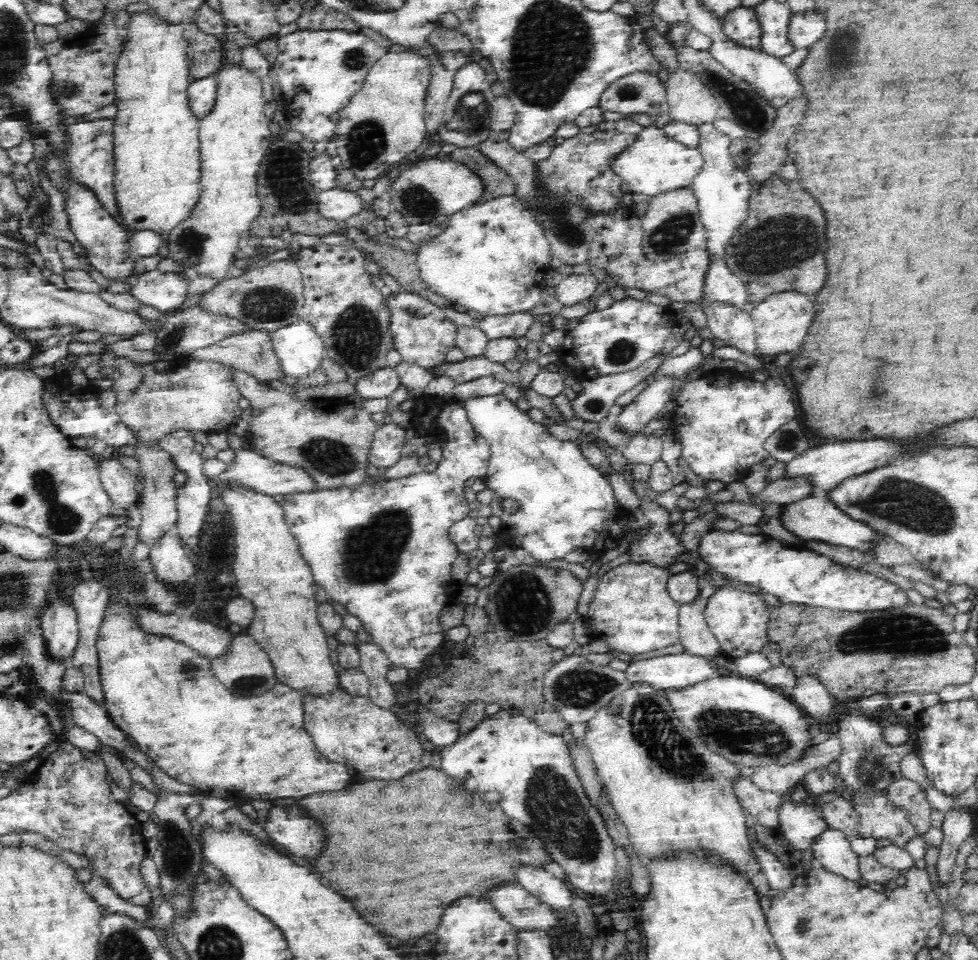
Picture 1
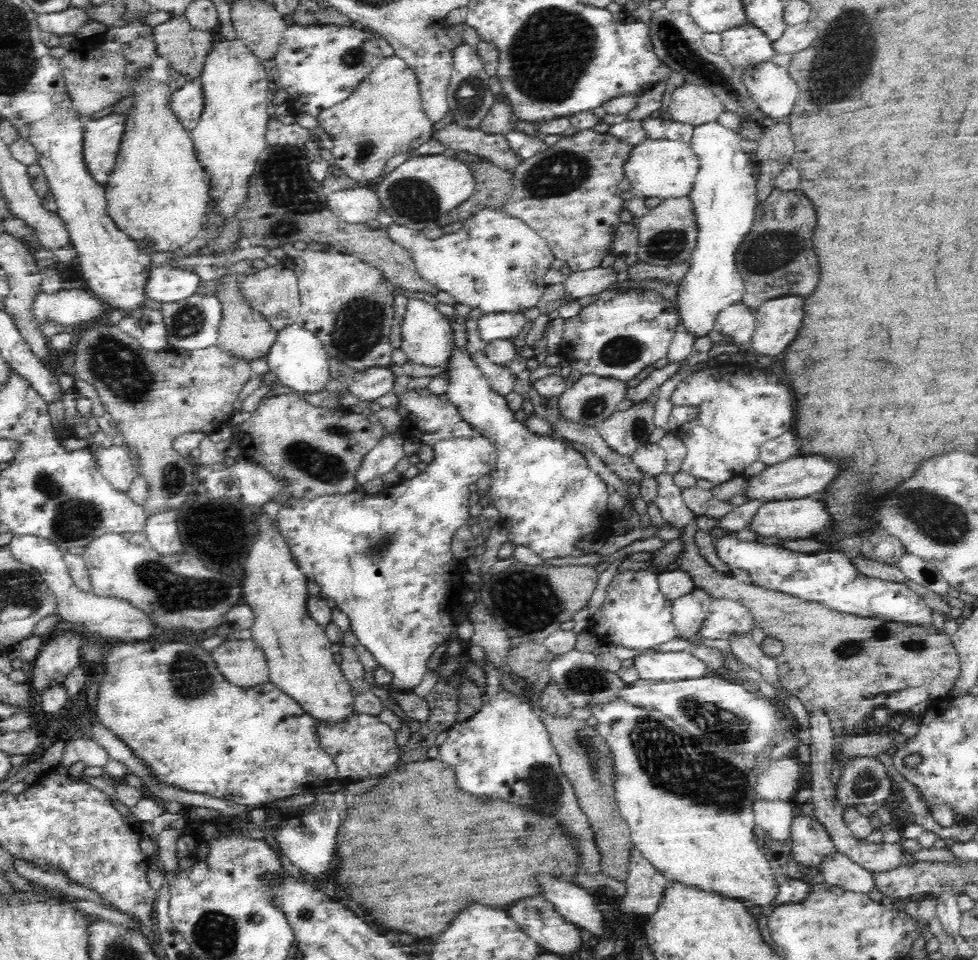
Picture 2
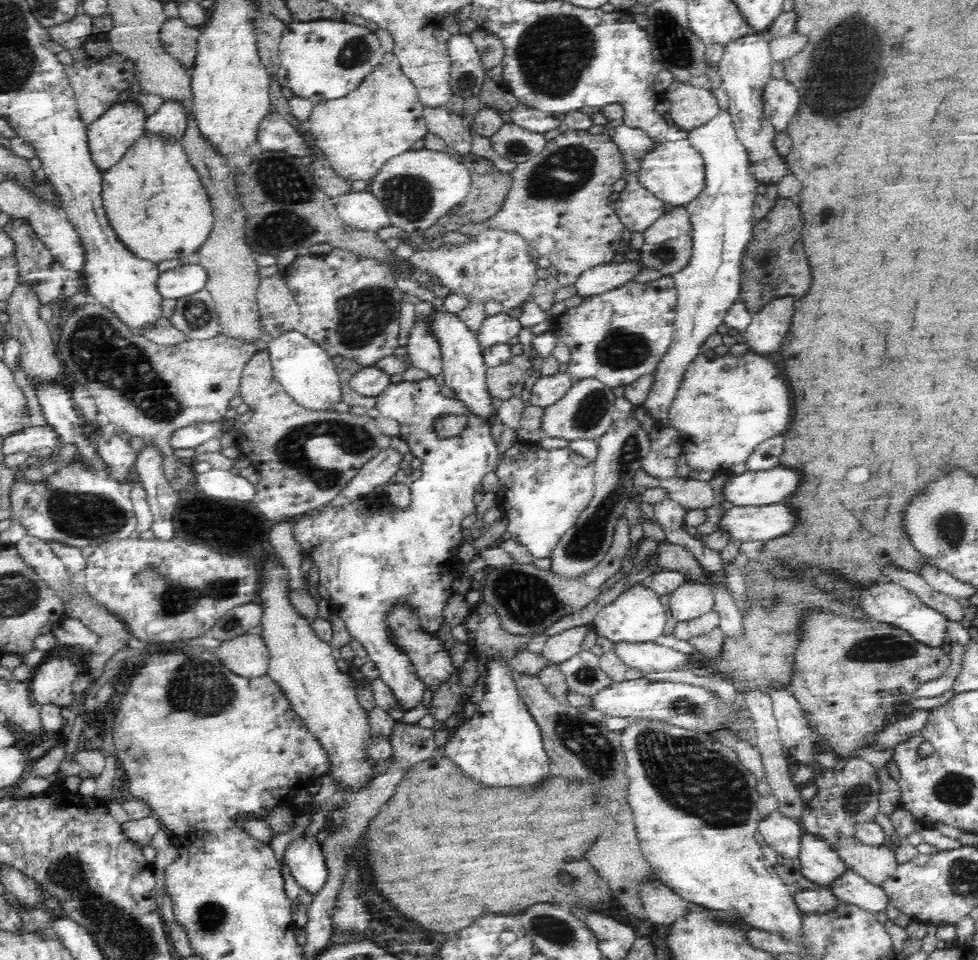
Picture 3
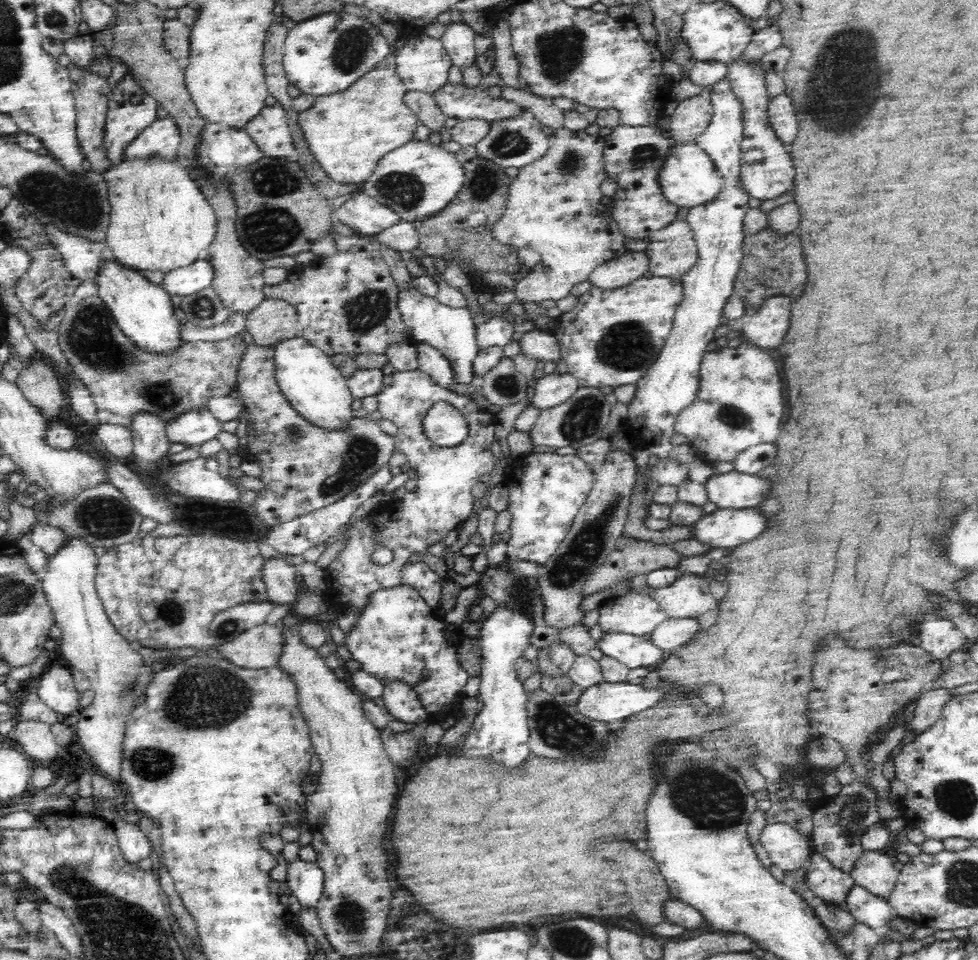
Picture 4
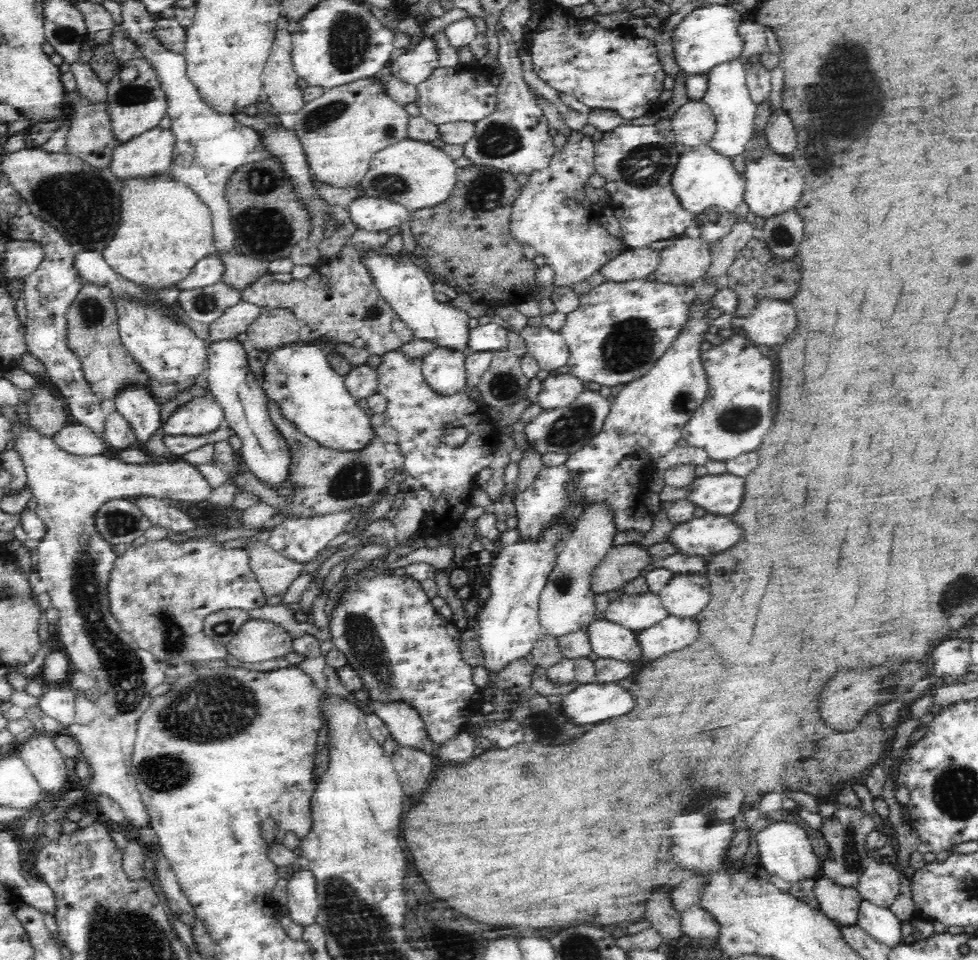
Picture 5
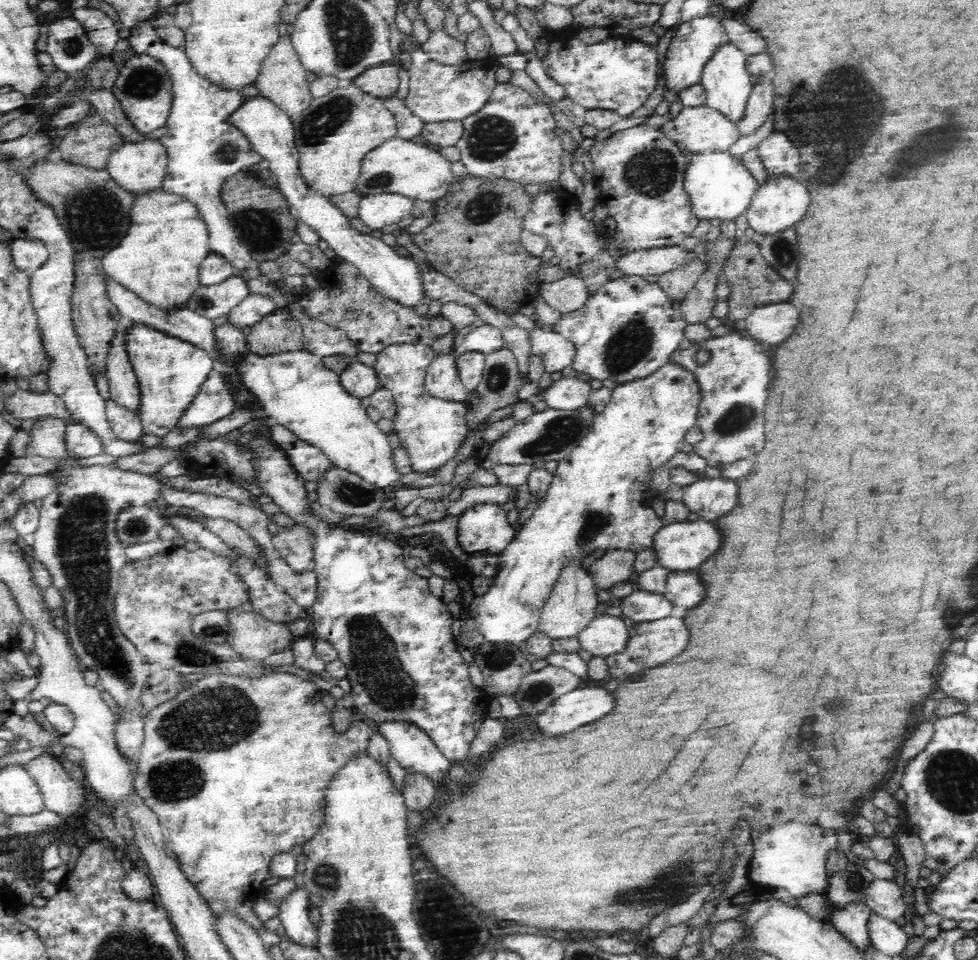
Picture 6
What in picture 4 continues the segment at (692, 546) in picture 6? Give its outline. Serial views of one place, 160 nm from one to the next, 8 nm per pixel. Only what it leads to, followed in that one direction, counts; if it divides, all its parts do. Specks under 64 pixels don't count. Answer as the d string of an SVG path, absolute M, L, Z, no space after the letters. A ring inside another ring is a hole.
M719 508L693 526L692 537L712 545L712 548L734 549L758 538L766 528L768 518L760 508Z

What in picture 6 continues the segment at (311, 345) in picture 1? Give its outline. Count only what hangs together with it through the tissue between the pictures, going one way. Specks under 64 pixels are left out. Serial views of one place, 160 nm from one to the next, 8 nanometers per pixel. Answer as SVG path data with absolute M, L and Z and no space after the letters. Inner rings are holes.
M302 348L300 350L280 351L271 355L246 354L238 364L247 389L256 396L268 417L275 425L285 426L293 434L322 450L331 463L362 475L368 482L380 488L396 488L401 475L392 464L392 448L388 437L383 434L376 421L372 421L361 406L361 399L348 394L342 387L340 378L324 364L322 357Z

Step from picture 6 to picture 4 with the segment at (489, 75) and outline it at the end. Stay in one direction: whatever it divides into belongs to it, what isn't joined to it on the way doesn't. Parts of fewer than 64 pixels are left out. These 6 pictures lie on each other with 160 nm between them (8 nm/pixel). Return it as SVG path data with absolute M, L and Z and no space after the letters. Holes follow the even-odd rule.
M464 83L446 84L434 94L434 99L448 117L459 120L484 118L496 122L526 114L526 109L518 103L502 97L492 98L479 86L468 88Z

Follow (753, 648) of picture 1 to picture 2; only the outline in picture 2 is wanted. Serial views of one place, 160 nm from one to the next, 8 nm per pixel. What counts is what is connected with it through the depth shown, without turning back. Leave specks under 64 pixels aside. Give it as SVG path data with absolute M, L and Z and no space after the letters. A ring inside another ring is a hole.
M713 597L700 635L712 640L728 641L734 636L752 636L754 626L754 613L746 605L726 597Z

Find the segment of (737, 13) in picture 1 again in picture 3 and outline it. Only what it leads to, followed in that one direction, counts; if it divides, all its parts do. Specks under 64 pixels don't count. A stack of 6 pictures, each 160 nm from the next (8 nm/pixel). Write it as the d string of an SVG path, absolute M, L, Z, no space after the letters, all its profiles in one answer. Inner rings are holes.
M750 33L738 40L732 40L724 46L722 58L719 62L720 75L722 75L722 88L729 96L729 109L735 131L740 142L744 144L750 161L751 169L756 175L758 184L777 184L789 172L784 157L778 156L773 149L773 140L776 129L764 116L761 105L761 94L765 82L771 77L773 65L768 37L762 33Z

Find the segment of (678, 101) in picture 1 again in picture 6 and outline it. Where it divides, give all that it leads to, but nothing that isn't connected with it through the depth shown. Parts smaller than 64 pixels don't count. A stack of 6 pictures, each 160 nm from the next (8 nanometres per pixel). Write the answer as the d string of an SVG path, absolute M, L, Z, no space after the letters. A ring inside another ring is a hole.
M687 106L673 120L677 143L693 154L729 152L738 140L738 127L709 106Z

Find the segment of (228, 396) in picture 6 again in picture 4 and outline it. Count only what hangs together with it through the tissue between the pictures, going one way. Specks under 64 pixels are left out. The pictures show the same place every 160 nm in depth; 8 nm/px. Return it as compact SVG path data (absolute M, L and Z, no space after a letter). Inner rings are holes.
M209 411L187 413L176 421L166 425L168 441L171 444L182 444L187 448L198 448L223 431L222 422L214 418Z

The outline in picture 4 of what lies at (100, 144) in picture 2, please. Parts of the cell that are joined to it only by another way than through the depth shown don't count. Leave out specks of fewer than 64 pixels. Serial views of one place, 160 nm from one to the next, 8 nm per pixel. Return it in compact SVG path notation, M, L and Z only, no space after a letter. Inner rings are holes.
M126 74L122 78L122 82L114 83L112 85L112 92L109 95L108 112L105 118L103 135L101 136L101 150L105 154L105 158L112 165L117 165L122 162L126 148L130 146L131 142L156 118L156 110L158 104L145 90L142 90L131 74ZM140 95L141 99L134 104L131 101L132 96Z

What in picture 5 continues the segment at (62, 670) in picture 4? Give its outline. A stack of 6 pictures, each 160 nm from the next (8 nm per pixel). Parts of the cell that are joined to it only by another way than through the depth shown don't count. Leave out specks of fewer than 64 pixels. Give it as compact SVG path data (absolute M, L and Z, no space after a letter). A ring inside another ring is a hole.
M68 683L44 685L39 707L46 715L67 727L75 722L76 691Z

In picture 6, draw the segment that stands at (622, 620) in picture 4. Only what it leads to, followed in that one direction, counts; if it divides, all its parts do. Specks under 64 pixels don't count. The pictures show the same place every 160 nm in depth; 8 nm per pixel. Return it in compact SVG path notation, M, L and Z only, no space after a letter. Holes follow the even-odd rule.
M639 588L622 599L620 610L621 616L629 624L654 622L675 614L673 606L663 594L654 594Z

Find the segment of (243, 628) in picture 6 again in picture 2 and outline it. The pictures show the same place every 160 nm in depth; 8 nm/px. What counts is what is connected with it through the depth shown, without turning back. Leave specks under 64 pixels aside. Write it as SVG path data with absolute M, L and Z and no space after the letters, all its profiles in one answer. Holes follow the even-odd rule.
M252 639L219 641L209 654L233 686L248 690L271 682L264 652Z

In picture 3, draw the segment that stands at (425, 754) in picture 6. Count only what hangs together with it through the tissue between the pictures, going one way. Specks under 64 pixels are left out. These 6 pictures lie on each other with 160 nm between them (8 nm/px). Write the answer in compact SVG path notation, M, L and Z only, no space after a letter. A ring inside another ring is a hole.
M430 378L427 380L420 380L419 382L409 382L402 381L400 383L392 383L388 386L387 390L384 390L383 394L376 397L376 409L380 412L380 416L388 417L389 419L398 421L400 436L399 438L406 441L410 446L411 453L414 457L420 458L423 462L421 466L421 476L410 482L410 496L412 502L410 502L410 507L408 509L402 510L394 506L394 503L390 501L386 496L370 496L365 499L358 499L354 502L349 502L348 504L343 504L344 506L336 506L336 508L326 508L312 510L305 512L302 516L297 516L296 519L291 521L294 540L300 544L303 548L303 558L310 558L312 566L318 570L319 584L322 585L328 592L330 592L330 598L328 602L332 607L332 612L338 614L342 620L344 620L347 630L351 634L352 638L356 639L368 652L370 656L370 661L374 662L380 678L394 691L396 699L400 701L400 705L404 705L404 710L411 710L420 704L422 700L423 692L425 691L424 681L420 679L420 675L416 673L416 665L412 663L412 658L404 651L404 647L400 647L394 639L392 639L392 633L388 629L388 612L392 610L392 606L405 606L409 610L413 610L417 622L419 622L419 628L424 634L429 634L429 636L438 636L438 632L442 630L442 624L447 619L445 612L446 604L450 600L450 596L454 595L455 592L452 591L452 582L454 582L454 577L452 577L452 568L455 566L455 559L452 557L452 548L461 543L462 540L462 520L464 518L476 513L476 504L474 503L474 494L476 494L476 486L482 482L482 478L492 472L497 467L498 458L498 444L492 436L490 436L490 423L484 423L476 417L471 417L469 419L466 428L458 434L458 436L439 436L436 432L436 423L438 420L443 420L445 417L466 414L466 409L464 405L460 403L456 398L446 398L442 395L440 387L436 384L435 378Z

